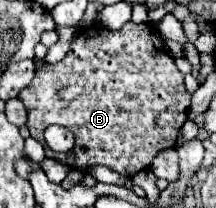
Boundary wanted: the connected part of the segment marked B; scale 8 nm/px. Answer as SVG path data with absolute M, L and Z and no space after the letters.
M125 23L119 31L107 31L105 27L81 29L73 39L67 55L55 63L43 63L35 69L35 79L29 87L19 93L19 99L27 107L27 127L31 137L43 143L43 131L49 125L63 125L75 135L75 147L65 153L51 151L45 145L45 153L77 171L89 171L95 165L105 165L115 173L133 177L135 173L147 169L151 159L169 147L175 147L177 135L187 121L187 109L191 105L191 95L183 85L183 73L177 69L175 59L163 51L163 41L149 23Z

